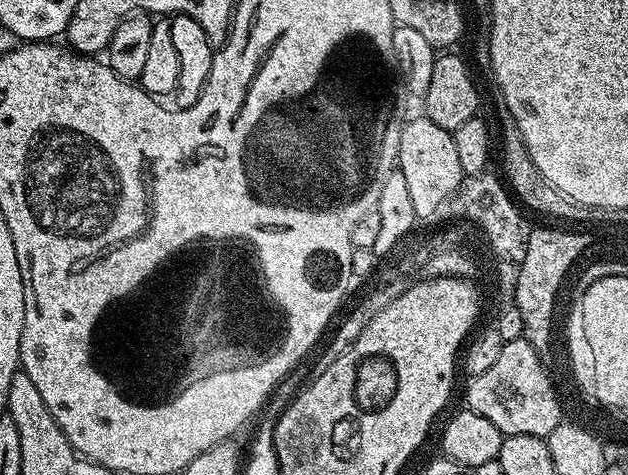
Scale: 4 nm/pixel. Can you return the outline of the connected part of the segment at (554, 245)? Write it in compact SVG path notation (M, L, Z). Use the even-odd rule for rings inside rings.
M539 225L535 228L539 235L529 237L528 253L521 265L513 305L521 309L523 338L529 341L529 345L533 345L535 351L539 351L547 348L548 320L556 284L563 274L563 267L571 263L571 255L575 255L575 247L579 247L579 243L575 243L575 229L569 229L566 235L551 235L551 225Z

